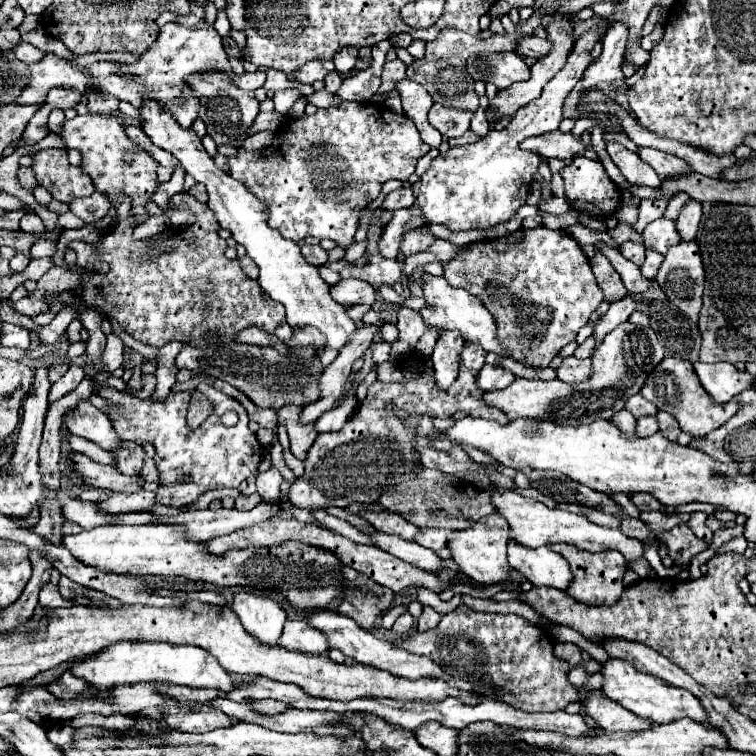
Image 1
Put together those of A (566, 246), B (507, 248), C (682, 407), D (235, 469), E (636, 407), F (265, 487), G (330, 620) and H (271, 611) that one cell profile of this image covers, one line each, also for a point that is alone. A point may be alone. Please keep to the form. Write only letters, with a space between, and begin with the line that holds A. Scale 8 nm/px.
A B
C
D
E
F
G
H

